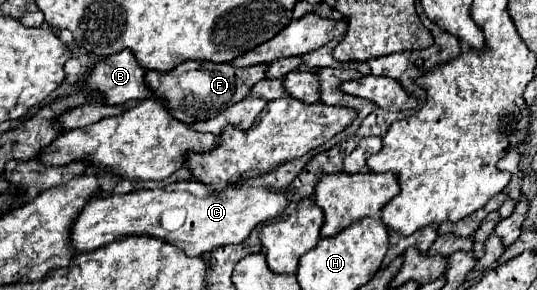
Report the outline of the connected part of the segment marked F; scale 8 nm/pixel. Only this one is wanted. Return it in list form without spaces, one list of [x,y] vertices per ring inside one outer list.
[[[184,61],[182,65],[174,67],[172,71],[166,71],[166,73],[146,71],[146,83],[158,97],[168,101],[168,109],[176,119],[192,125],[202,119],[212,119],[212,117],[216,117],[216,113],[222,113],[236,101],[242,101],[250,93],[252,85],[256,85],[258,81],[262,81],[266,77],[268,67],[270,67],[268,63],[264,63],[264,65],[260,63],[260,65],[242,69],[242,67],[234,67],[232,63]]]

